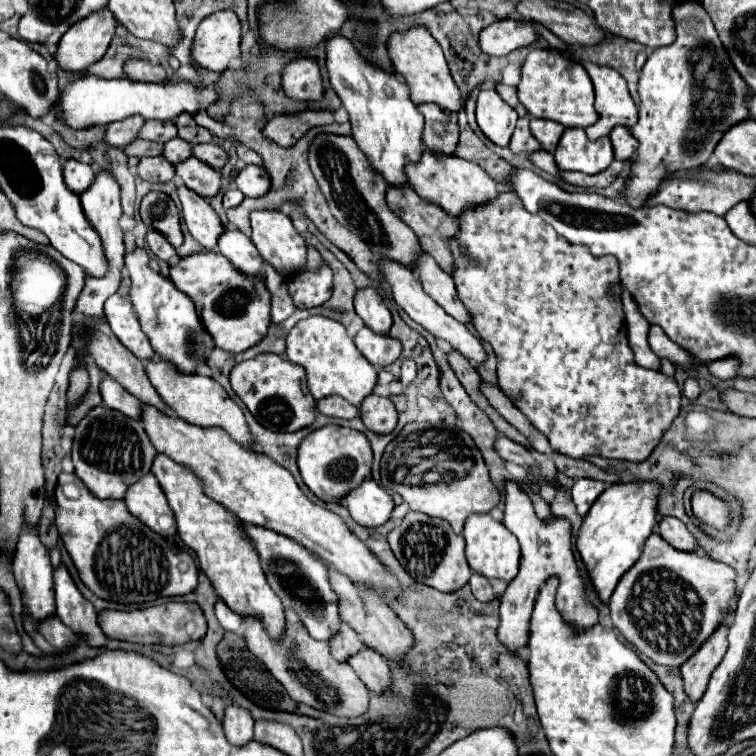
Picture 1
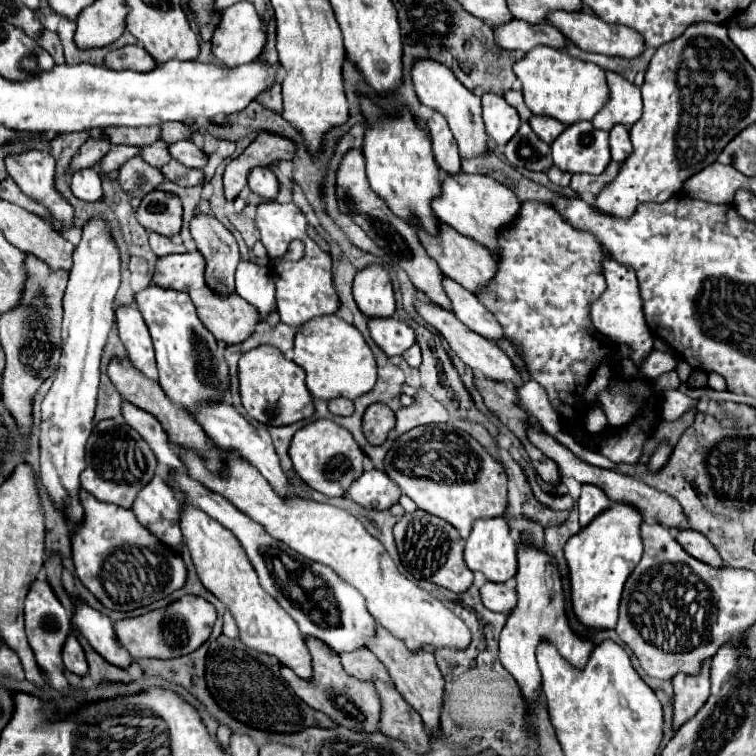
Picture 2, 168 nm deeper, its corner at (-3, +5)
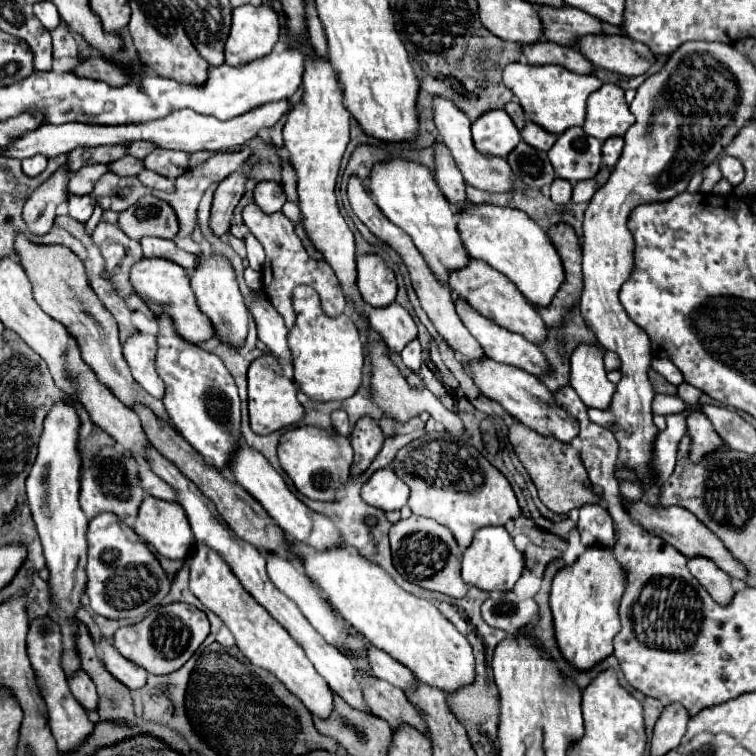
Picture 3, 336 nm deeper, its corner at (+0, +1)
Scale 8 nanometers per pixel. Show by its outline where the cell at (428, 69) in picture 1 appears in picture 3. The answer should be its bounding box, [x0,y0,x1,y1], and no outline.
[432,95,512,191]

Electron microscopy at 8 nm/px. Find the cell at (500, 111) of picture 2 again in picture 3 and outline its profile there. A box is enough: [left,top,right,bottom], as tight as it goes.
[472,109,520,157]

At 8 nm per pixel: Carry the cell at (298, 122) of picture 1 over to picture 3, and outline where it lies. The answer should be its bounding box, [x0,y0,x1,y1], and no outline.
[210,173,248,235]

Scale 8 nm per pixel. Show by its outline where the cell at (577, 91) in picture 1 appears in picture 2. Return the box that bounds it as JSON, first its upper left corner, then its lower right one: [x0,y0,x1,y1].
[513,47,609,125]

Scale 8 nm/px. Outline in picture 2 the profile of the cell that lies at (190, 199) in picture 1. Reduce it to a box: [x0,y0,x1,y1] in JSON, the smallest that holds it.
[191,215,241,295]

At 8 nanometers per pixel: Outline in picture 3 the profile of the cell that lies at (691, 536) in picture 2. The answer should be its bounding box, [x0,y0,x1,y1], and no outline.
[688,555,734,603]

